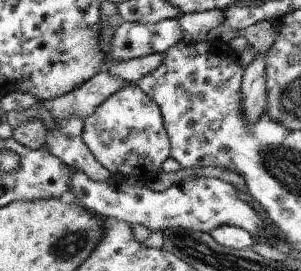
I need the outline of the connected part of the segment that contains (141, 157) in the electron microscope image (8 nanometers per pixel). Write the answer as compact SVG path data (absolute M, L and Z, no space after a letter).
M130 83L105 98L104 102L88 118L85 118L82 138L96 160L100 161L111 172L113 178L134 179L142 183L149 177L160 173L162 171L161 164L170 156L171 144L164 128L160 107L137 83Z

